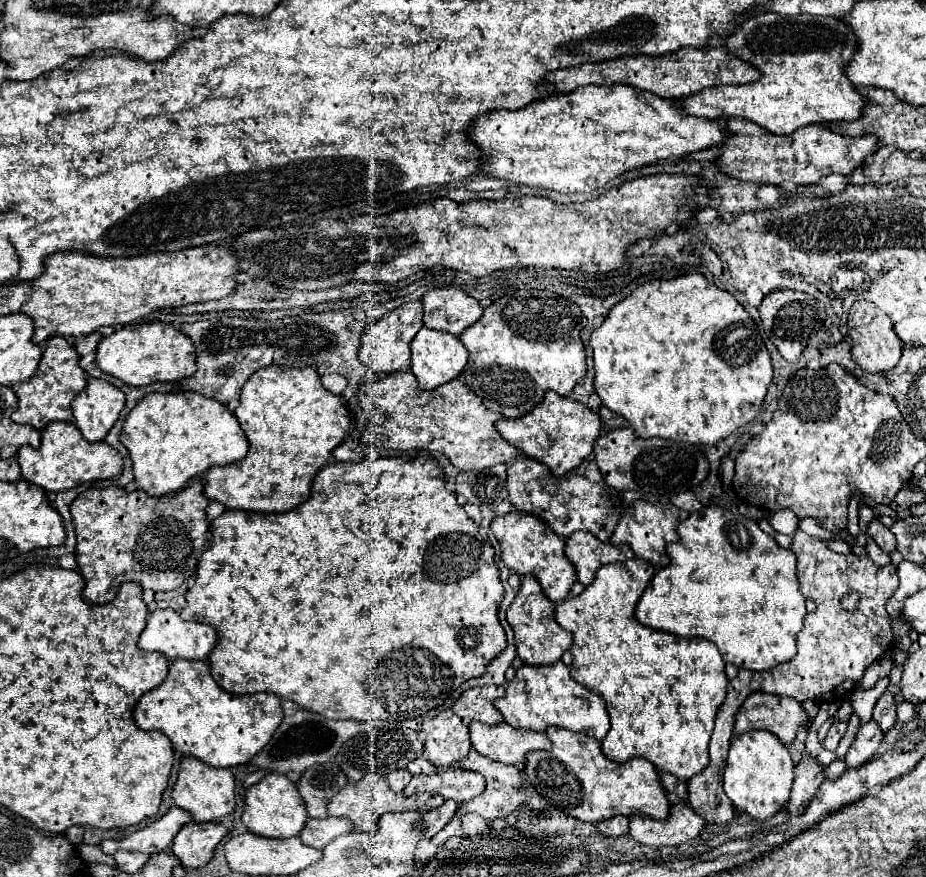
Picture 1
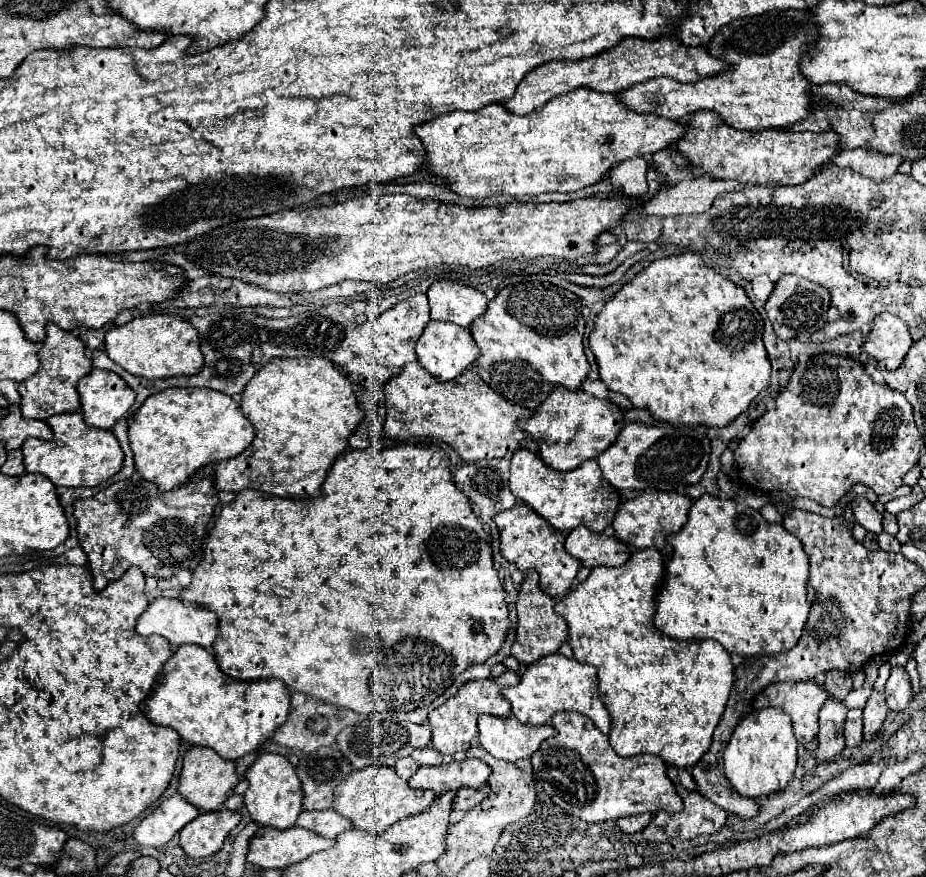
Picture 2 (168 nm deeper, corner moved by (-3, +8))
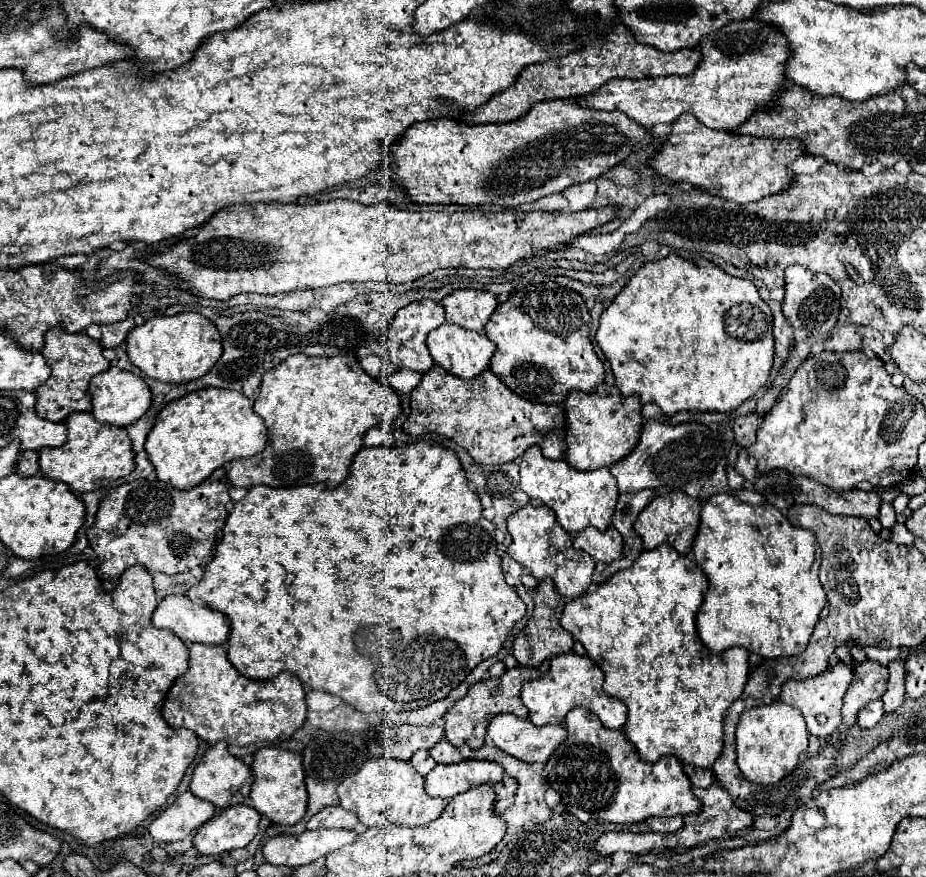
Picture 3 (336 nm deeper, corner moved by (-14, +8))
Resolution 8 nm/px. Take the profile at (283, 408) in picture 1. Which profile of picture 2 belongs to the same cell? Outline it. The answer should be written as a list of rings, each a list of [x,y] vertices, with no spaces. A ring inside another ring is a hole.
[[[324,357],[270,359],[246,385],[240,407],[244,417],[256,427],[256,437],[252,445],[238,457],[216,463],[216,489],[232,493],[256,489],[286,499],[312,499],[320,495],[326,471],[348,447],[350,433],[364,417],[354,397],[352,383]]]

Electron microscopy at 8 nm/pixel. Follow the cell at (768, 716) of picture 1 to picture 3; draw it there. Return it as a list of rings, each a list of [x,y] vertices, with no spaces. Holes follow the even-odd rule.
[[[839,661],[833,667],[827,667],[819,677],[815,679],[805,679],[805,681],[787,681],[783,685],[781,691],[781,701],[789,703],[797,709],[801,709],[801,713],[805,715],[807,721],[807,729],[811,735],[815,737],[829,737],[839,725],[841,725],[841,705],[843,705],[843,695],[849,689],[849,683],[853,679],[853,667],[845,665],[843,661]]]

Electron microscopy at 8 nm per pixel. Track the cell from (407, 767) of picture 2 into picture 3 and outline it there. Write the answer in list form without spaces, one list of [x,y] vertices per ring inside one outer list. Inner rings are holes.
[[[417,751],[413,757],[411,757],[411,765],[417,769],[419,775],[427,775],[437,763],[433,761],[433,757],[429,755],[429,751]]]

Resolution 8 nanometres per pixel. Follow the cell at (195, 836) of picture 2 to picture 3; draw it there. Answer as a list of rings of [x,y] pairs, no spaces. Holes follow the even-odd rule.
[[[241,803],[227,807],[197,829],[193,845],[201,855],[217,855],[247,847],[259,833],[259,821],[261,815],[251,805]]]

